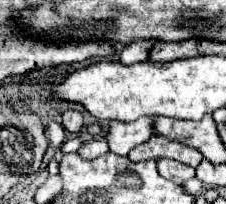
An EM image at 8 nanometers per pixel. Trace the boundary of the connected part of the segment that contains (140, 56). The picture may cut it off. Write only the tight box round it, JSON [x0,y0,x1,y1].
[119,42,155,62]

